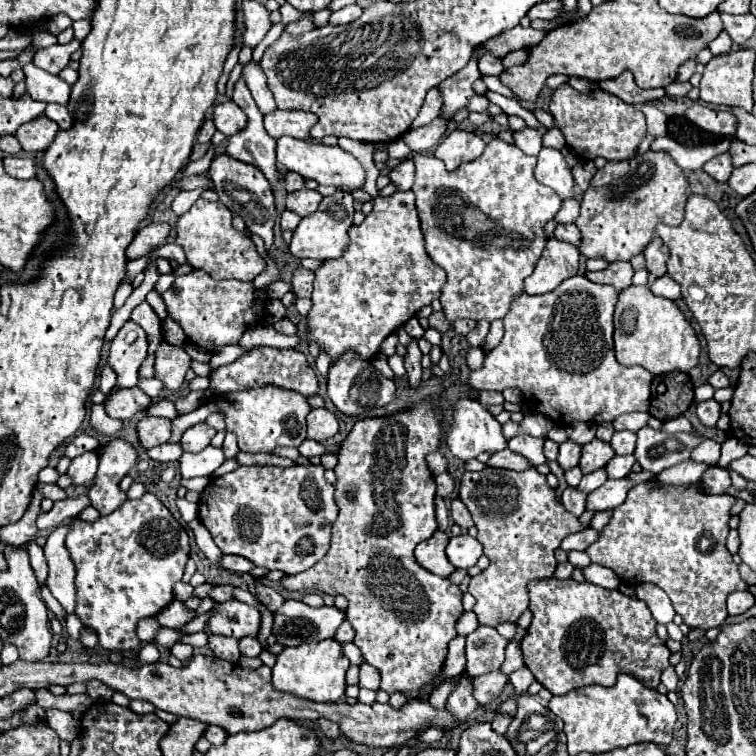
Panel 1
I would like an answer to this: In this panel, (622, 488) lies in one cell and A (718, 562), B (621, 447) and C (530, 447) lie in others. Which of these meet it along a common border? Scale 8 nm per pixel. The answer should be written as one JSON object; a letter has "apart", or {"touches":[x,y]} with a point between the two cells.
{"A":{"touches":[625,497]},"B":"apart","C":"apart"}

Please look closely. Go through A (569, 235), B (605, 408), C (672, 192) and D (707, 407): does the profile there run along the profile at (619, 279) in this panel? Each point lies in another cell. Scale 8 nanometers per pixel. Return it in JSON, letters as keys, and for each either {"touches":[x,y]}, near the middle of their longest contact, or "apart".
{"A":"apart","B":{"touches":[601,283]},"C":{"touches":[620,260]},"D":"apart"}

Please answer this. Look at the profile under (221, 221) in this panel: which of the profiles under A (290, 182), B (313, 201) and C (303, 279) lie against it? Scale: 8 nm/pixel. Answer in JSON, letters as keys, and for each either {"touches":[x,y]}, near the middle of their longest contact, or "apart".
{"A":"apart","B":"apart","C":"apart"}

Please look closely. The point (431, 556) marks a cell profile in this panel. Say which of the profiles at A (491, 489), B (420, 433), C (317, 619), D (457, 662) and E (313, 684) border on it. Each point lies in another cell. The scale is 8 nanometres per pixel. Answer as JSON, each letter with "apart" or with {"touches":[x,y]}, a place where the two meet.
{"A":"apart","B":{"touches":[423,566]},"C":"apart","D":"apart","E":"apart"}

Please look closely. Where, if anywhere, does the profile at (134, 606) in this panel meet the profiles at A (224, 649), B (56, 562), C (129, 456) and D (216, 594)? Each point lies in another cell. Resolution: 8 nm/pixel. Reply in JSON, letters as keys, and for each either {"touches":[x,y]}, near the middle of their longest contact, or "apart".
{"A":"apart","B":{"touches":[73,566]},"C":{"touches":[115,509]},"D":"apart"}

